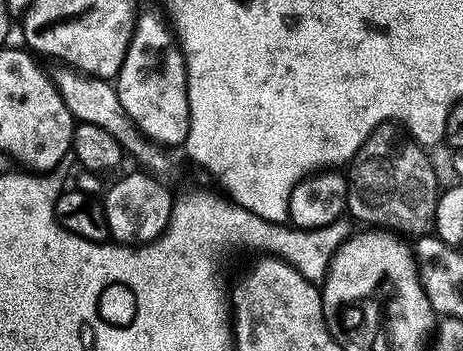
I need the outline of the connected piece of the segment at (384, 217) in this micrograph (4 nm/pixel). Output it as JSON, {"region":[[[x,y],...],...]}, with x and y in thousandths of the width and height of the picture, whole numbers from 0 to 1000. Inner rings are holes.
{"region":[[[829,350],[812,362],[808,373],[797,385],[780,419],[771,430],[771,442],[745,481],[745,501],[749,507],[749,595],[756,615],[765,621],[769,632],[786,630],[782,638],[793,647],[829,647],[840,658],[851,658],[864,670],[881,670],[879,664],[896,664],[894,670],[914,670],[933,650],[940,627],[940,593],[948,575],[948,553],[952,547],[952,524],[948,527],[948,504],[940,496],[940,481],[931,473],[931,459],[922,450],[924,427],[916,416],[907,413],[886,379],[877,376],[868,356],[860,350]]]}

